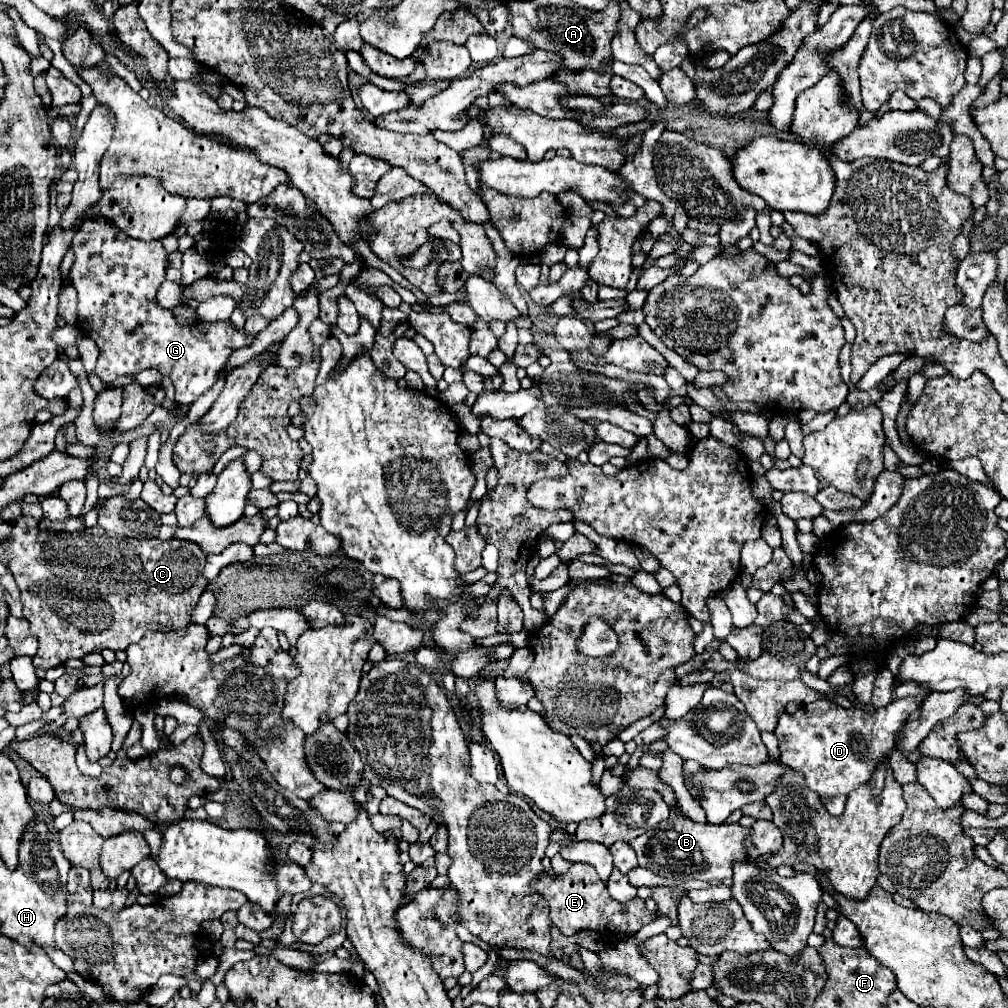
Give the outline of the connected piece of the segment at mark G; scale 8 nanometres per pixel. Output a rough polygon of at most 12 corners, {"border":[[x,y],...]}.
{"border":[[84,220],[70,274],[104,384],[156,368],[176,402],[254,340],[156,304],[168,252]]}

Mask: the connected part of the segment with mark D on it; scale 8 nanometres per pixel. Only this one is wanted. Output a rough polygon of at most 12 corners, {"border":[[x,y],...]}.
{"border":[[914,696],[782,714],[780,762],[826,812],[870,780]]}

